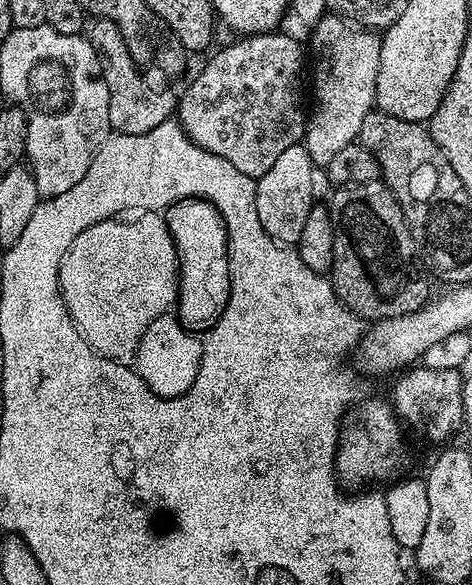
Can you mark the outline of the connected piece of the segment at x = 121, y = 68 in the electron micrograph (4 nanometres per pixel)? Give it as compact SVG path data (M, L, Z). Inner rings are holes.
M97 18L95 22L90 42L100 58L100 72L104 74L106 89L110 93L111 130L118 135L137 135L158 129L162 121L173 118L177 110L177 92L167 91L164 87L151 87L144 80L145 72L132 60L126 41L112 19Z

